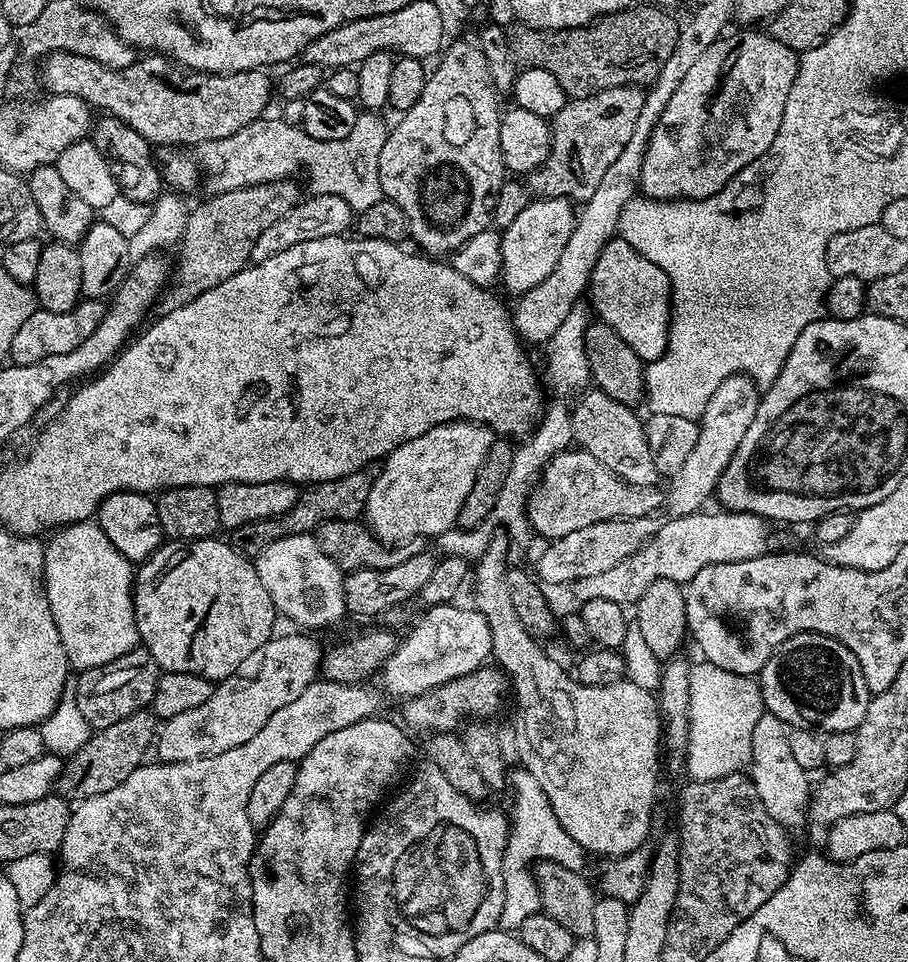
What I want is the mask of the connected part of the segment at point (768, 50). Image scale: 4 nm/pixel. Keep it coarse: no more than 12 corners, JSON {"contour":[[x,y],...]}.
{"contour":[[721,35],[652,131],[639,191],[705,200],[770,146],[800,56]]}

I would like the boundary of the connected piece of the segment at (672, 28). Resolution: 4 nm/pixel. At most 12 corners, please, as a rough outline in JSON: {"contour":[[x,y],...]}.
{"contour":[[655,3],[583,28],[508,32],[574,100],[651,85],[680,24]]}

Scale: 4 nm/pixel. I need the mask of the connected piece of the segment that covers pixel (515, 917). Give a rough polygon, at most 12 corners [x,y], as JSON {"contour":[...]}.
{"contour":[[530,770],[516,787],[502,858],[499,927],[540,911],[534,862],[579,869],[586,853],[562,830]]}

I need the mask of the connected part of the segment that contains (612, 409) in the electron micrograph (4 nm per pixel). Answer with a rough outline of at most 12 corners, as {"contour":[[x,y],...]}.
{"contour":[[588,390],[572,409],[583,451],[635,487],[662,477],[635,407]]}

